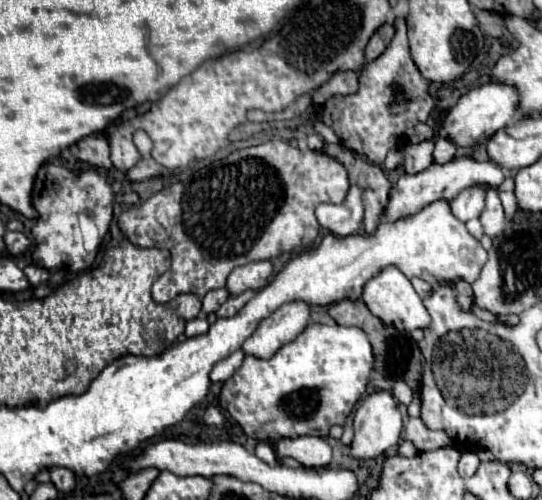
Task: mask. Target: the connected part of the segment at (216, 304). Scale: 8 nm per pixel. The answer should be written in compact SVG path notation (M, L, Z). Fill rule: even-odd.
M218 288L218 290L210 290L204 298L202 298L202 312L204 316L216 312L220 308L220 304L224 304L228 298L228 290L226 288Z

